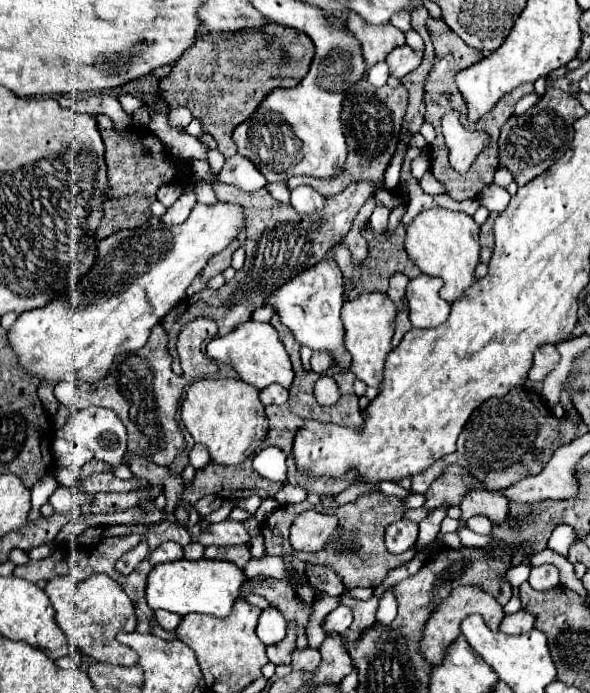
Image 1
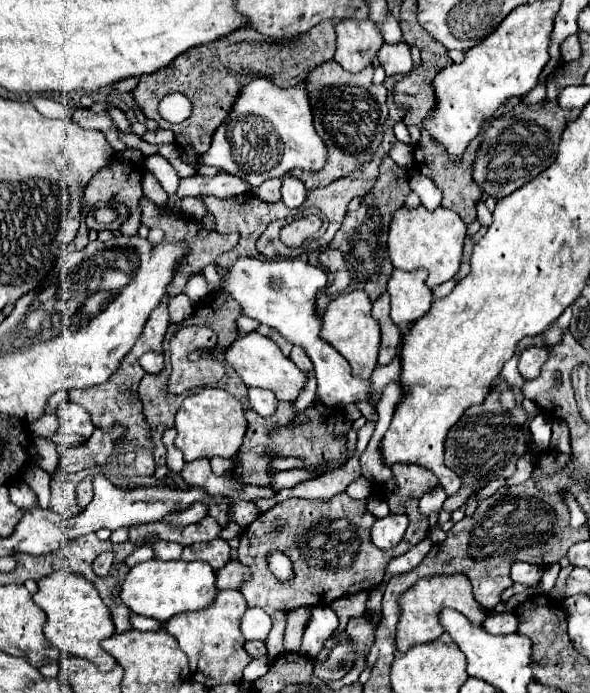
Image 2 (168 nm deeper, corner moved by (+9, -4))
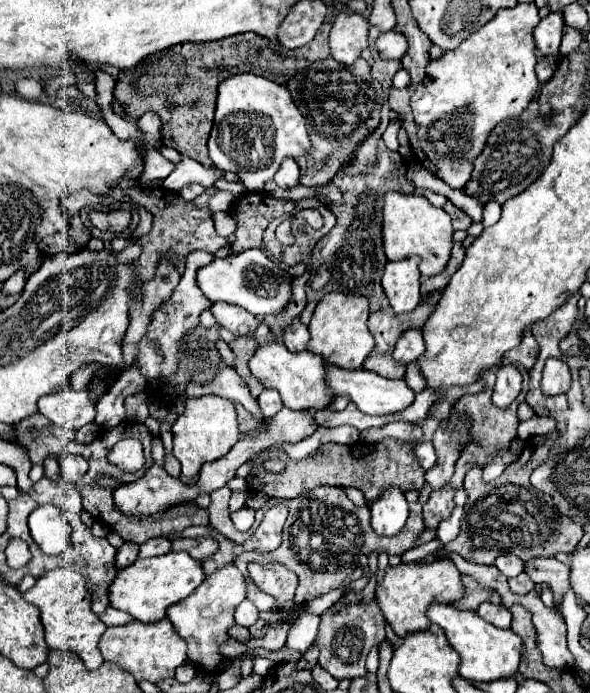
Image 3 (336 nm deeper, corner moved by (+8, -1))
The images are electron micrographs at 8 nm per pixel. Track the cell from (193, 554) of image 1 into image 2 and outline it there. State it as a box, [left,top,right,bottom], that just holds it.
[151,540,183,560]

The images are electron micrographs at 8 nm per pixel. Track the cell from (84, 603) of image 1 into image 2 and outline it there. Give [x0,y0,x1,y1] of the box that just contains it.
[33,570,115,672]

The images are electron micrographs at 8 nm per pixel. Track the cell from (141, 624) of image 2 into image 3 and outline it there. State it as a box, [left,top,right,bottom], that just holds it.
[100,607,134,625]

